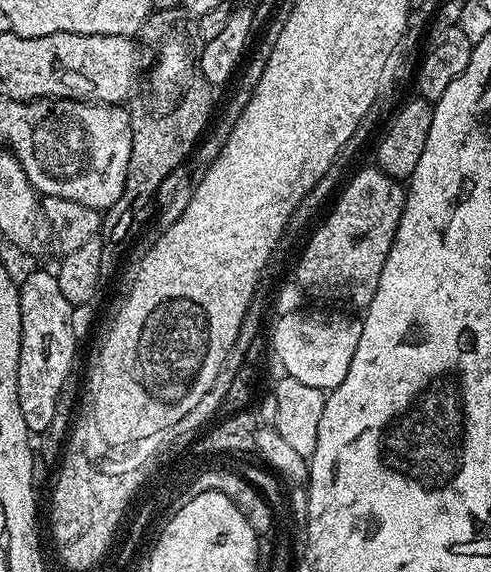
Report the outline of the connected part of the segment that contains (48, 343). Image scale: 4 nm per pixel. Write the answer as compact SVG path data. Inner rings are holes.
M35 271L19 283L21 301L21 357L17 365L17 401L28 432L47 431L60 414L63 386L75 363L76 308L61 293L58 274Z

